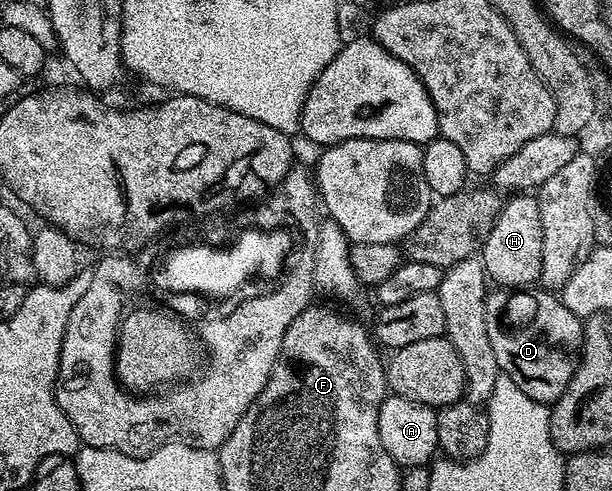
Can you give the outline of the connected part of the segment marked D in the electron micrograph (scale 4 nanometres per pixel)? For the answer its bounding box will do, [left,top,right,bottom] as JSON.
[486,288,584,404]

